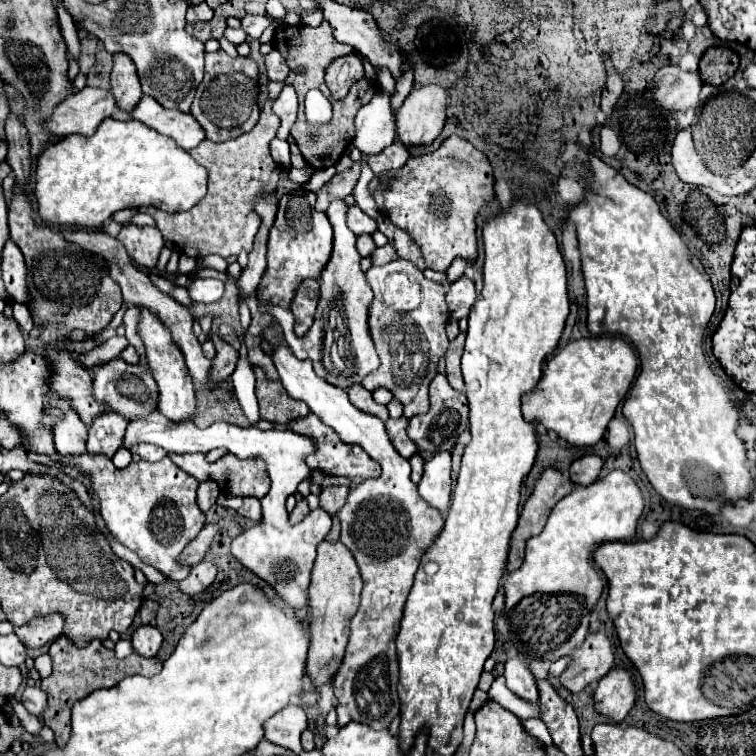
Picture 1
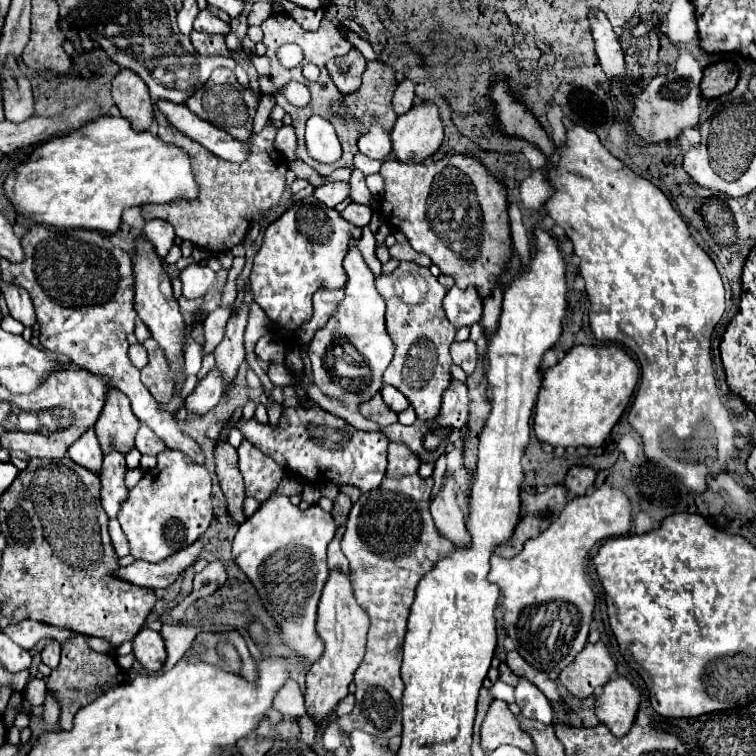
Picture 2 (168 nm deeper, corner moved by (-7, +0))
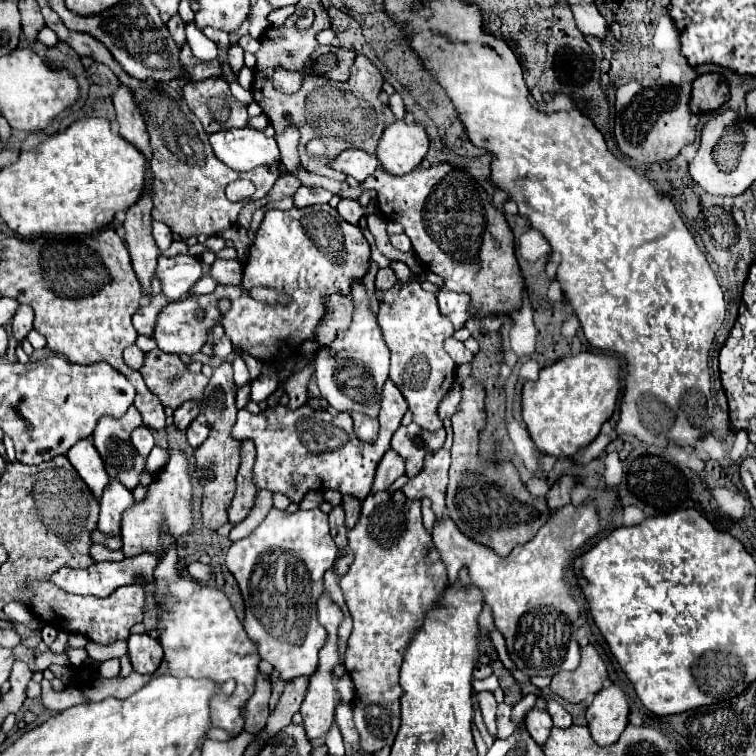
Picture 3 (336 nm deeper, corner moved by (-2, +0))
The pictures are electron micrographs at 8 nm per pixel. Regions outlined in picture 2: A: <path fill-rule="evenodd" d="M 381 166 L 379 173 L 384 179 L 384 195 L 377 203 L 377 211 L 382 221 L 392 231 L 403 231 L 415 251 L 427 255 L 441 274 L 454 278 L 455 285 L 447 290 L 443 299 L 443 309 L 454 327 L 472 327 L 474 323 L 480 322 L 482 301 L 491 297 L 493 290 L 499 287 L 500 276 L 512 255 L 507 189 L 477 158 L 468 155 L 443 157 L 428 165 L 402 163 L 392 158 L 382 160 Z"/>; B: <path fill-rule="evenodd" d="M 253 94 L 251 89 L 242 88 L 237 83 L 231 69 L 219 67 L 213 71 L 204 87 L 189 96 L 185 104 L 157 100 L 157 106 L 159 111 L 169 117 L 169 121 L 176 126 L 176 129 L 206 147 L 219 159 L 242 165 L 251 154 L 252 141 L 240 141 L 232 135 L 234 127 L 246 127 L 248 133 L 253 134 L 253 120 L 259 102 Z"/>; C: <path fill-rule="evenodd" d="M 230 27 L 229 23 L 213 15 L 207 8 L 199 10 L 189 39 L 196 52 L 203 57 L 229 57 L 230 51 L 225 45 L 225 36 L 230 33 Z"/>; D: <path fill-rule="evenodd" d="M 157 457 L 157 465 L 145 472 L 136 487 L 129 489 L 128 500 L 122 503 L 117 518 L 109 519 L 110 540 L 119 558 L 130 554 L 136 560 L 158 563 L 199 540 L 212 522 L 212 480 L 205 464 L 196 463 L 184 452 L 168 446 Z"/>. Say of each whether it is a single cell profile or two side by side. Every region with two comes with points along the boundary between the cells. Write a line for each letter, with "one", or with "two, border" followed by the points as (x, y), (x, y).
A: two, border (455, 283), (463, 289), (471, 286), (483, 299)
B: two, border (185, 103), (185, 106), (194, 114), (215, 126), (223, 128), (231, 135)
C: two, border (193, 30), (209, 33), (224, 36)
D: two, border (117, 517), (120, 528), (126, 537), (129, 553)

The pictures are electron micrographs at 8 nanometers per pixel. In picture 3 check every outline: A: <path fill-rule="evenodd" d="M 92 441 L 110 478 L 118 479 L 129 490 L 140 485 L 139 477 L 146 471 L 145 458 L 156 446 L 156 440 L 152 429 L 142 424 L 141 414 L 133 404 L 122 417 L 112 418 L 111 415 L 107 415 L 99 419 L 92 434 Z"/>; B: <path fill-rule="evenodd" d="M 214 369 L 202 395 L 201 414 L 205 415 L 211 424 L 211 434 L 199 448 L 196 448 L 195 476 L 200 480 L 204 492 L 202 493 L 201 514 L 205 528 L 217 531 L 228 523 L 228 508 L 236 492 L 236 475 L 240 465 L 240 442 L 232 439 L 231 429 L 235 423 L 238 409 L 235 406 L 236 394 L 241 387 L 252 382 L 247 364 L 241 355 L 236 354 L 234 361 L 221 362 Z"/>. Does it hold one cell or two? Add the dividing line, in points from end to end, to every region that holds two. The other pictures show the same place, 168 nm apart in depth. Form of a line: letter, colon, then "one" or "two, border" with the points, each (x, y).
A: two, border (141, 424), (130, 433), (129, 438), (130, 443), (144, 458)
B: two, border (232, 364), (233, 381), (238, 389)

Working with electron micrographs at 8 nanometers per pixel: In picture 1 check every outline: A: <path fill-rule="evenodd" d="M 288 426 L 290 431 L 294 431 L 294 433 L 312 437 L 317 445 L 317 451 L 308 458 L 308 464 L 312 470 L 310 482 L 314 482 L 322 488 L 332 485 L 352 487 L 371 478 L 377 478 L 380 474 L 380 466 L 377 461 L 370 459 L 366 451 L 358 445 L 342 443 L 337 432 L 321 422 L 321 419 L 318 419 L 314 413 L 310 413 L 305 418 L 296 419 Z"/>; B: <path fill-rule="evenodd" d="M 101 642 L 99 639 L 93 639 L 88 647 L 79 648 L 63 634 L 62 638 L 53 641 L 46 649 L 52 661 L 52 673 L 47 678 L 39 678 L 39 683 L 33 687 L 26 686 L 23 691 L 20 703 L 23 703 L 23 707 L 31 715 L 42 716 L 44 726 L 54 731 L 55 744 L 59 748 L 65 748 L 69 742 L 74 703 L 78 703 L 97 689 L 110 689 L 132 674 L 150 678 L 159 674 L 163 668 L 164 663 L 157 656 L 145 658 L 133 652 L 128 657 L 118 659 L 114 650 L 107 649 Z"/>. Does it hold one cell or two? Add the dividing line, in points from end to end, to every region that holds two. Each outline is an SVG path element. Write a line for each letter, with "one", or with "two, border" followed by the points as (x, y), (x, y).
A: two, border (312, 470), (320, 469), (327, 473), (342, 475), (352, 485)
B: two, border (39, 683), (47, 698), (42, 715)

